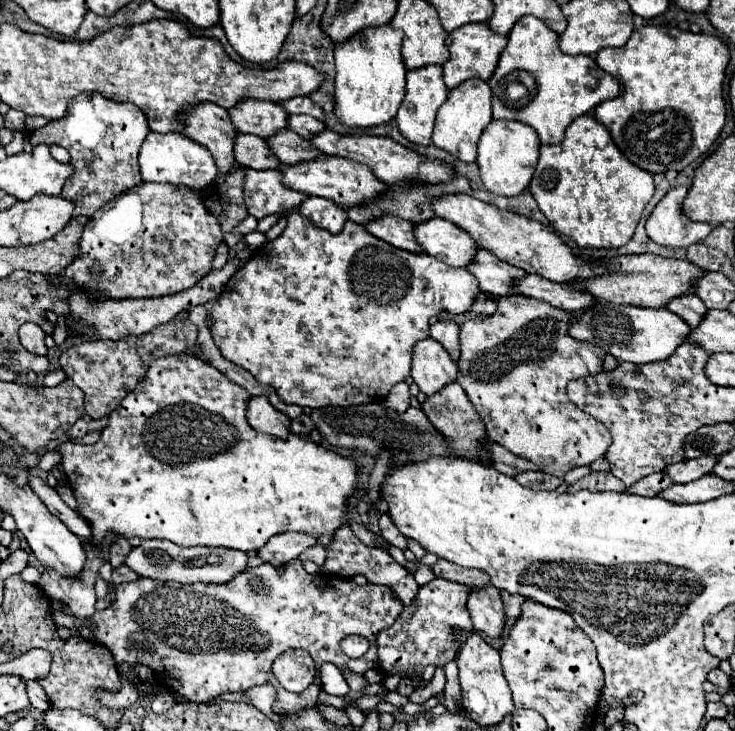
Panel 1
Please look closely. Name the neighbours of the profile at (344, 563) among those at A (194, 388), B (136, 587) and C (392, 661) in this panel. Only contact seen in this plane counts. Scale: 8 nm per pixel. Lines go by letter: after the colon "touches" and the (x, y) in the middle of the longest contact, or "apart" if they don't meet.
A: touches (340, 528)
B: touches (390, 589)
C: touches (414, 598)

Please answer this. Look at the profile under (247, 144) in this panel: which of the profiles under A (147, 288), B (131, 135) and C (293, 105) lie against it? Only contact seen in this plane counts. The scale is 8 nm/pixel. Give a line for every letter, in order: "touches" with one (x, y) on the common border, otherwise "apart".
A: apart
B: apart
C: apart

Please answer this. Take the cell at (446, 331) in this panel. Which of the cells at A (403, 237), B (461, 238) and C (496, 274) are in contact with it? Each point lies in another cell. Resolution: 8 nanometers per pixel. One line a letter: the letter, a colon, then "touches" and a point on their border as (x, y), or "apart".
A: apart
B: apart
C: apart

